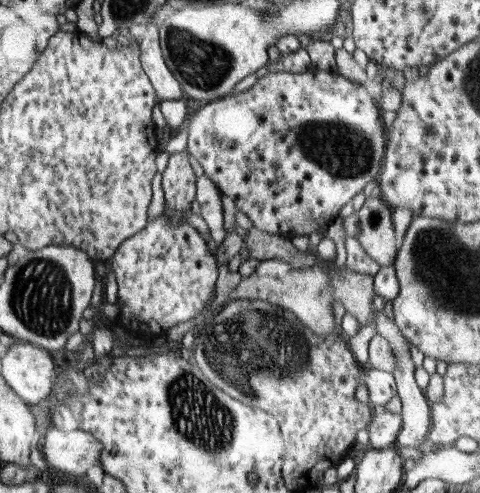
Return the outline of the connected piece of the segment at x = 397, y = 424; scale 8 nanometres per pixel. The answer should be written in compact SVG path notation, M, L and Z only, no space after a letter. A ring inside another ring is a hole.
M384 409L384 412L373 412L372 420L368 424L368 448L386 449L394 447L401 429L403 418L398 413Z

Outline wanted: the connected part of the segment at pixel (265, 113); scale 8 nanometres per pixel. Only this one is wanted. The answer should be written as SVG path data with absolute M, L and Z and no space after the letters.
M280 71L268 73L249 90L240 94L229 94L216 100L206 102L202 108L189 115L188 122L183 127L188 128L188 153L192 155L204 169L204 174L216 184L222 195L234 200L238 211L241 210L257 229L270 234L304 236L311 232L324 231L326 227L339 216L341 208L348 202L362 196L364 186L378 178L385 154L384 127L381 109L376 100L368 93L362 84L354 83L340 74L325 71L291 74Z

